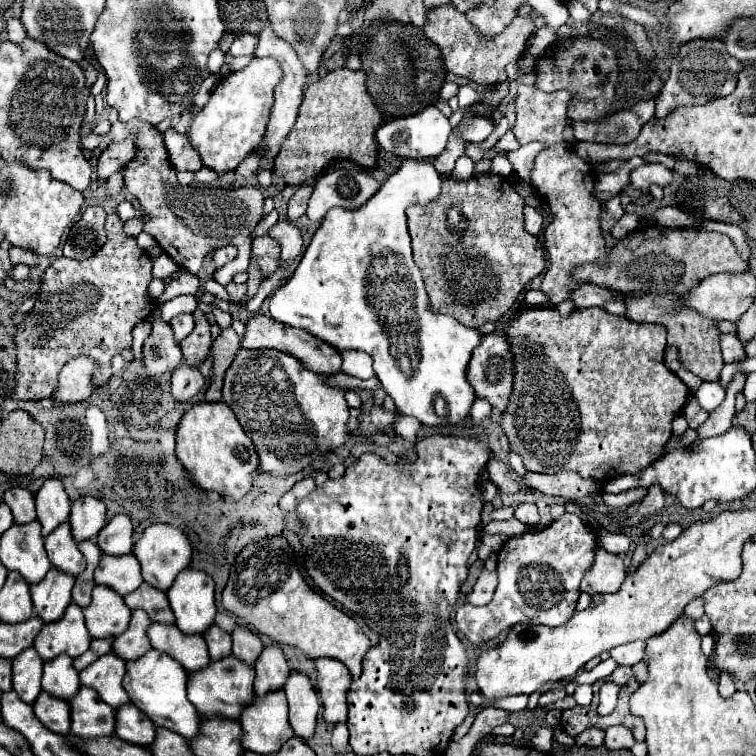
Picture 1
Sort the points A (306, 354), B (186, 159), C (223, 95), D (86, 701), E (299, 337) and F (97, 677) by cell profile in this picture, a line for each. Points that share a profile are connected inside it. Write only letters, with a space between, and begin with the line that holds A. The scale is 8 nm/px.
A E
B
C
D
F

